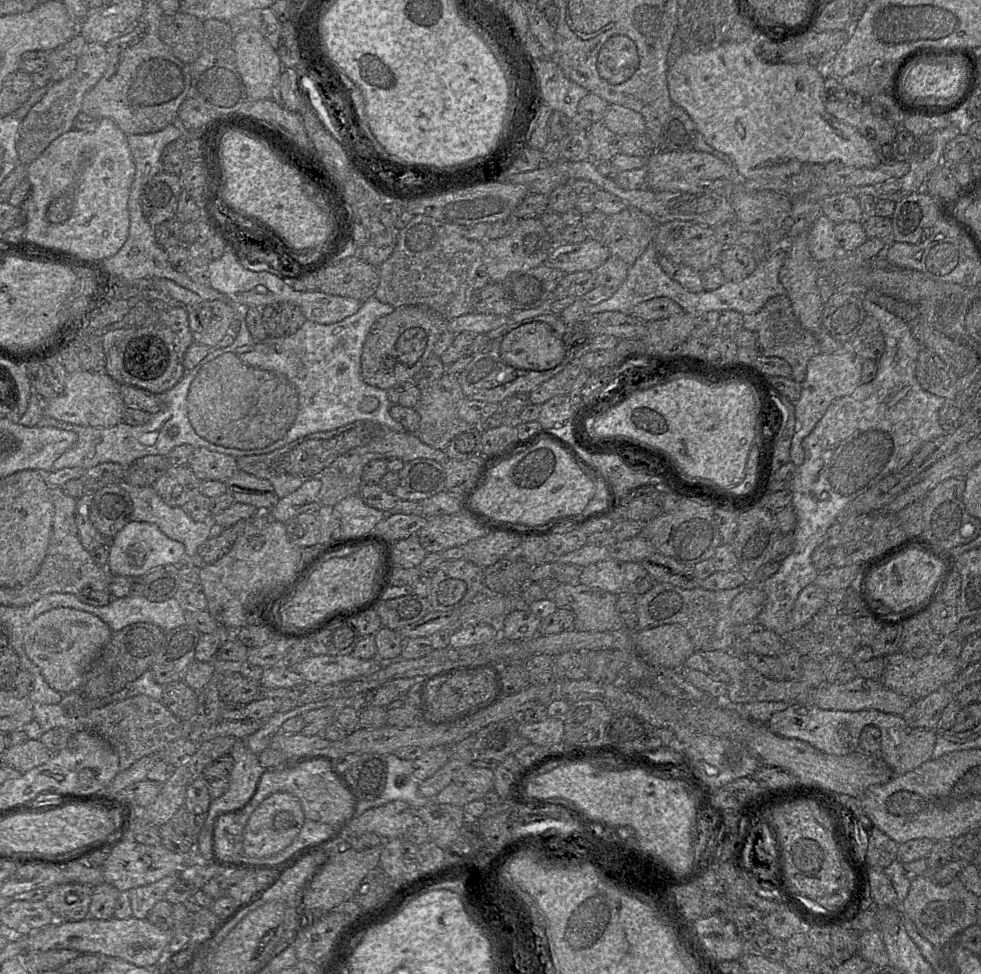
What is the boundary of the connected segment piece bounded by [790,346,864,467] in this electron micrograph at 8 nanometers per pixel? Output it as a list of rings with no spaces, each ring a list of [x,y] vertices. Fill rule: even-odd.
[[[849,346],[831,354],[815,355],[809,360],[806,378],[801,383],[800,397],[797,401],[792,401],[797,417],[797,431],[791,441],[790,462],[797,467],[804,462],[803,440],[812,432],[830,404],[840,397],[852,394],[861,384],[863,362],[864,359]]]

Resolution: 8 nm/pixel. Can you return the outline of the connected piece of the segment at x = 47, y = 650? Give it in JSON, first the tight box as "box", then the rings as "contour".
{"box":[24,608,113,694],"contour":[[[55,608],[36,617],[26,628],[24,649],[46,682],[62,694],[79,690],[85,676],[113,632],[97,616],[73,608]]]}

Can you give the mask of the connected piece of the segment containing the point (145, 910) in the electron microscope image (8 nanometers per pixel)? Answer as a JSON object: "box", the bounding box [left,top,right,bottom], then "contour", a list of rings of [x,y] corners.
{"box":[127,874,178,919],"contour":[[[170,874],[157,882],[130,889],[127,893],[130,899],[132,917],[146,919],[152,907],[165,898],[166,892],[177,879],[178,874]]]}

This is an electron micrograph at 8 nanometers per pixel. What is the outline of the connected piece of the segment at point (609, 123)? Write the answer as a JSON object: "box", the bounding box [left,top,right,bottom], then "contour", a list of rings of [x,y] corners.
{"box":[603,104,646,137],"contour":[[[608,104],[603,123],[619,137],[646,134],[645,120],[642,115],[620,105]]]}

